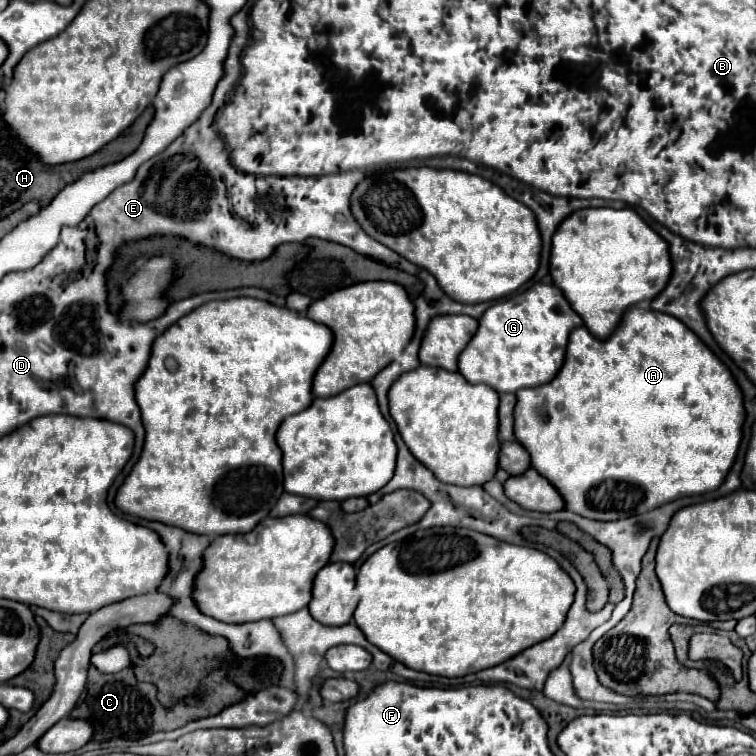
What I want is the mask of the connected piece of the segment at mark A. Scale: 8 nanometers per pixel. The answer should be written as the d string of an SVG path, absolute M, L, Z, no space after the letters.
M630 307L614 335L606 341L596 339L592 333L588 333L586 327L576 327L570 331L568 339L568 349L566 349L566 361L558 375L540 385L540 387L526 387L516 393L518 403L514 407L514 435L516 441L522 443L522 447L530 455L530 465L542 473L554 489L560 493L564 499L564 509L574 511L586 519L596 519L596 521L616 521L626 515L640 515L646 511L652 511L654 507L660 507L662 503L670 503L680 497L688 495L702 495L708 491L714 491L720 487L724 477L728 475L734 457L738 453L740 445L740 425L744 421L744 405L742 405L742 393L732 379L730 371L722 361L694 335L682 321L674 319L672 315L654 311L654 309L640 309L640 307Z

